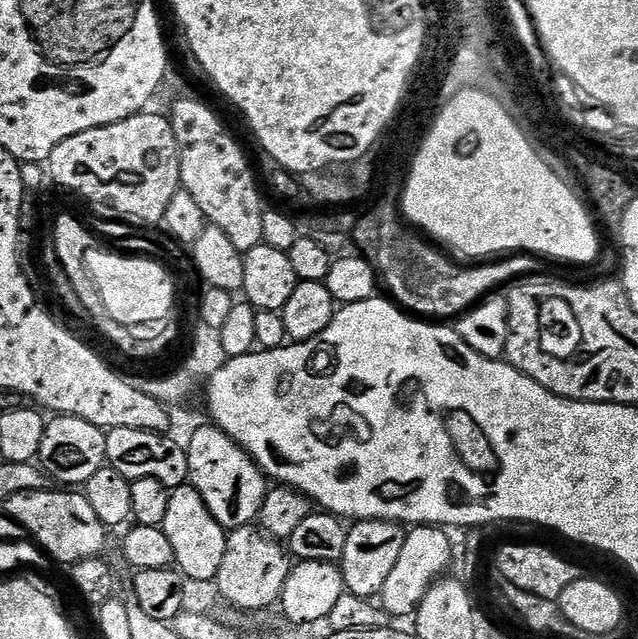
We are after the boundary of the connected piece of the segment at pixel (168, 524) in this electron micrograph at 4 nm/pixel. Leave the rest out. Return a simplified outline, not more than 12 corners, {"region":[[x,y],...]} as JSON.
{"region":[[191,483],[163,530],[189,581],[215,581],[228,532]]}

